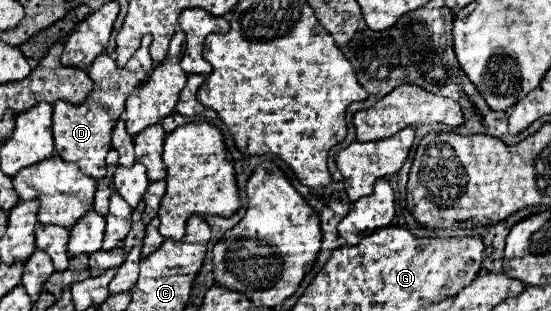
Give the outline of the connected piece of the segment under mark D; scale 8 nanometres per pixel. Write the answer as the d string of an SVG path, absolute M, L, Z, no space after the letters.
M148 44L140 46L136 56L140 54L140 64L136 68L118 68L116 60L110 58L108 54L100 54L96 62L92 62L88 74L94 82L92 92L88 98L80 104L72 102L56 102L54 104L54 146L56 152L62 160L66 162L76 162L82 170L82 174L88 174L92 178L102 178L106 176L106 152L110 150L110 134L124 112L124 102L130 94L134 94L140 84L150 76L152 72L152 58L148 54Z

